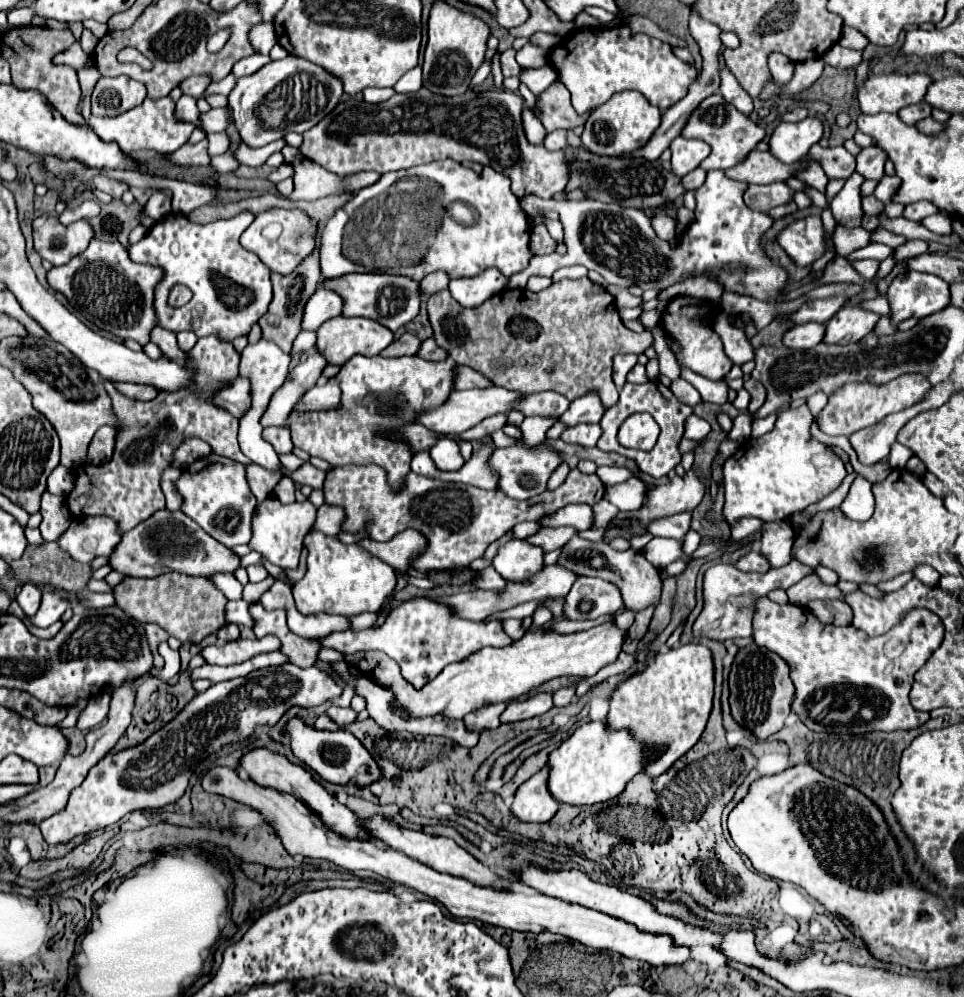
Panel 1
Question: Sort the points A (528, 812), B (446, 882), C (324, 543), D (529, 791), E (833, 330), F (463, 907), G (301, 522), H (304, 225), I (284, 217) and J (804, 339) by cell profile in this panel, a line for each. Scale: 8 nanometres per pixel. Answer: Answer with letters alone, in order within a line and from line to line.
A D
B F
C
E
G
H I
J

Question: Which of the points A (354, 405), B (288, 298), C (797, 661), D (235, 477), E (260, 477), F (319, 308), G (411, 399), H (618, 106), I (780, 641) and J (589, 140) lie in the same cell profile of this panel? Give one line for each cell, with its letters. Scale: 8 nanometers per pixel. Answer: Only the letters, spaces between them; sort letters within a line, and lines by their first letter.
A G
B
C I
D
E
F
H J

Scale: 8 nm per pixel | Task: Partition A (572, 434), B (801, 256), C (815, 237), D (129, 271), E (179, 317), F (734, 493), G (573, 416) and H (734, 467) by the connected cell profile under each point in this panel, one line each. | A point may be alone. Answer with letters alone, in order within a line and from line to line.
A
B C
D
E
F H
G

